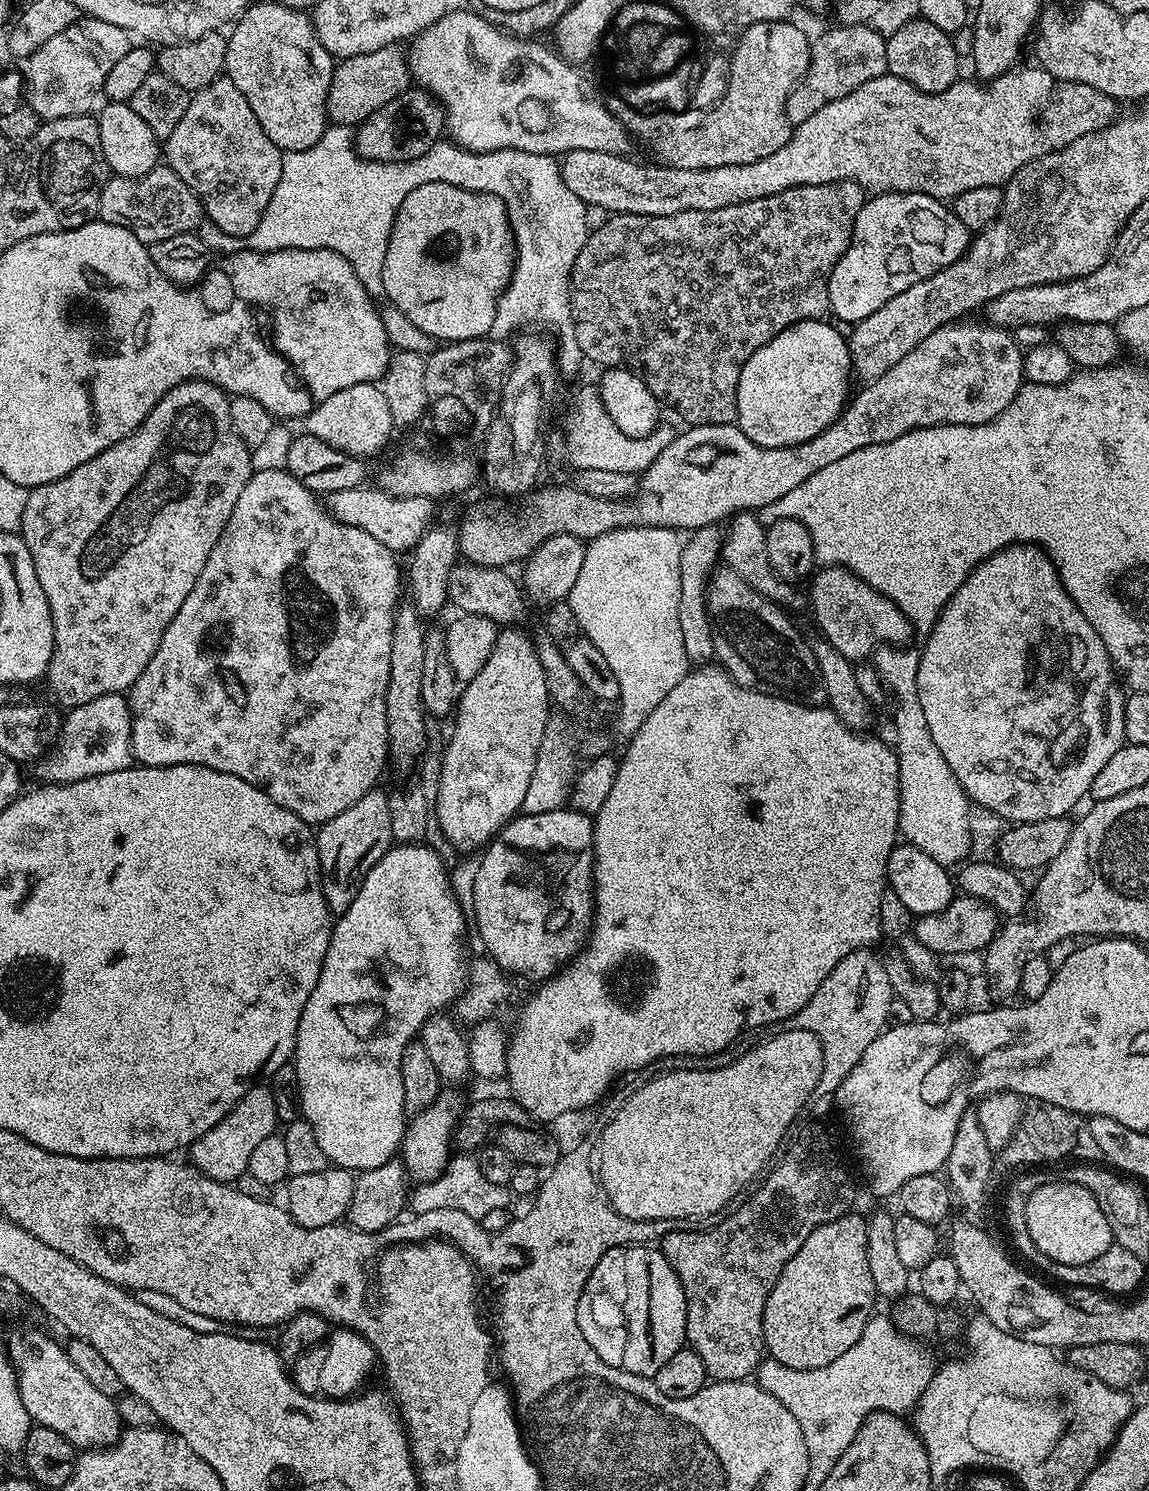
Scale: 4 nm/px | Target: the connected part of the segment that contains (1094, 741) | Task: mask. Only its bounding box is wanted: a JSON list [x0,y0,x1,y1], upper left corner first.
[916,620,1125,825]

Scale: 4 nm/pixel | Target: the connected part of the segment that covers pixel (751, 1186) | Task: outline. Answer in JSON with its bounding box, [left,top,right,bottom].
[658,1119,856,1381]

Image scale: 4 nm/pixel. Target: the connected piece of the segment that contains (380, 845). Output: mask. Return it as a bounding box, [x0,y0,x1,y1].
[315,790,393,902]

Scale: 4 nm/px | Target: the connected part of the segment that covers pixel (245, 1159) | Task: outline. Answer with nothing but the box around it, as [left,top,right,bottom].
[190,1083,278,1184]

